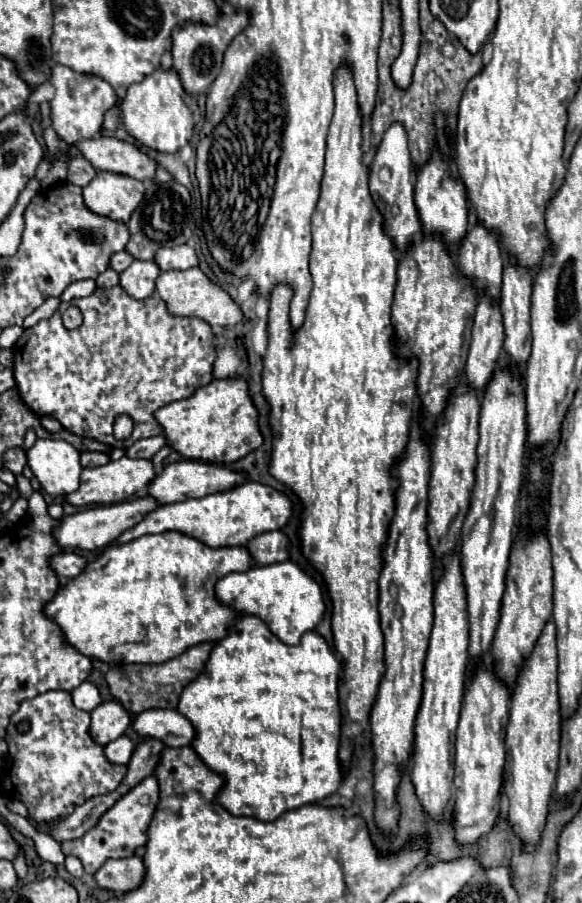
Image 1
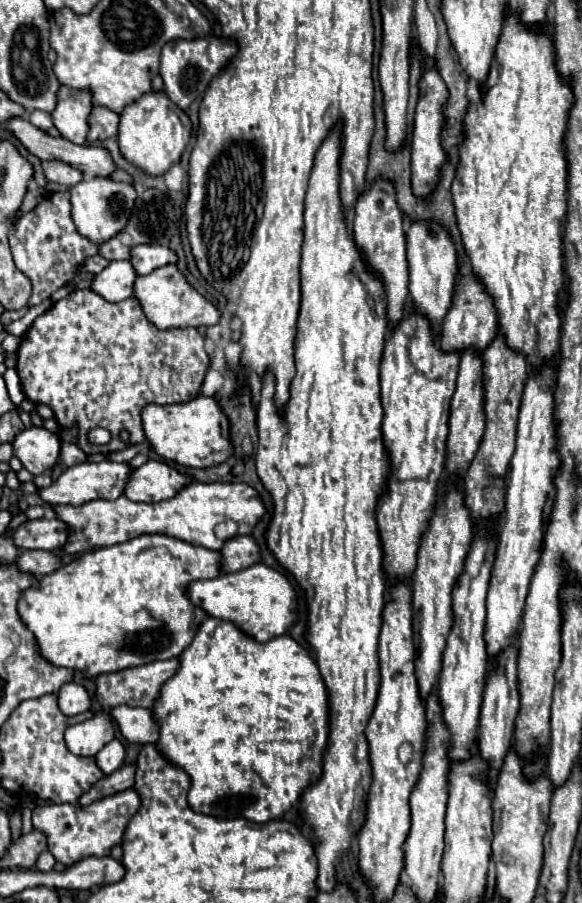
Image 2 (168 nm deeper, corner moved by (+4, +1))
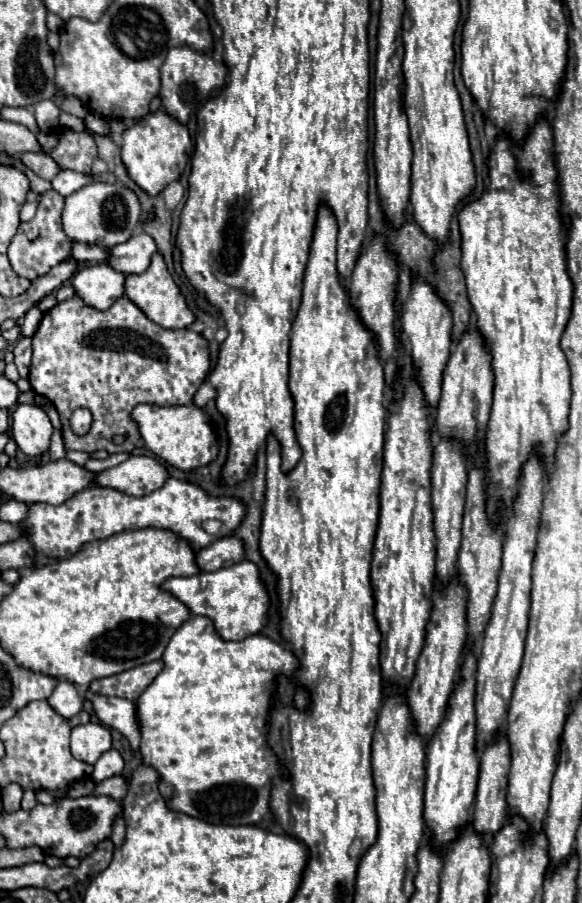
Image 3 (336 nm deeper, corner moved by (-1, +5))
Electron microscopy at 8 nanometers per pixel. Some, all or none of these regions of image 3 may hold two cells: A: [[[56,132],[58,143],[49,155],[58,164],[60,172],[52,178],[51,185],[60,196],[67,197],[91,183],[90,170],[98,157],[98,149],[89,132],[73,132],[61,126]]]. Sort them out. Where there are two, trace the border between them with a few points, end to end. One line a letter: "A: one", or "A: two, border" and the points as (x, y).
A: two, border (60, 171), (62, 169), (74, 169), (90, 174)

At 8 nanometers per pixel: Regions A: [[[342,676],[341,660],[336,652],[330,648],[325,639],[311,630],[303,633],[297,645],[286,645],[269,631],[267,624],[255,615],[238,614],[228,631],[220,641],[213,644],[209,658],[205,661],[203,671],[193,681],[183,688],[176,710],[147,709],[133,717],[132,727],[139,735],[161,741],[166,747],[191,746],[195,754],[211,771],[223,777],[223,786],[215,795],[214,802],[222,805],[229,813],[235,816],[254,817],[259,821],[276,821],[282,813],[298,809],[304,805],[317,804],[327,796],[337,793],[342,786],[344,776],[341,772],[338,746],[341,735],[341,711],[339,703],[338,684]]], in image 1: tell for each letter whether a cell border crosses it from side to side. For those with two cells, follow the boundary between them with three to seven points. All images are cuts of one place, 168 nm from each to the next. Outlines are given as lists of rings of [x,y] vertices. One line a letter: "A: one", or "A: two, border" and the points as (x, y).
A: two, border (175, 710), (178, 710), (194, 729), (190, 745)

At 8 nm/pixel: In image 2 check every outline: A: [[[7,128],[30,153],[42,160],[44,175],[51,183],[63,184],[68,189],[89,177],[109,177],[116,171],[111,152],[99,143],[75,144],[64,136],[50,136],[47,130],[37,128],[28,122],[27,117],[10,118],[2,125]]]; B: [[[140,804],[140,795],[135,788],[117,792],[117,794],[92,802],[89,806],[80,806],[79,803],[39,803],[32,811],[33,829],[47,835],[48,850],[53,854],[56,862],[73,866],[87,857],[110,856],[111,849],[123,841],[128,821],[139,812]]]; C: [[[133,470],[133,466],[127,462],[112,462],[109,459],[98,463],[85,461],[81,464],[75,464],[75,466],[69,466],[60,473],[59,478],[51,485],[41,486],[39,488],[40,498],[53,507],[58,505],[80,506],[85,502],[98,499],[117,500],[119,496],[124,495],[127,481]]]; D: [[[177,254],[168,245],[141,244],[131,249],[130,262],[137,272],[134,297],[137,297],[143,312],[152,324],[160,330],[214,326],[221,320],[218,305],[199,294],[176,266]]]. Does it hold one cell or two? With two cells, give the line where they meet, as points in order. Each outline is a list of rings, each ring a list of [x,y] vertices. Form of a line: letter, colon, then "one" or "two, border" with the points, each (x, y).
A: two, border (42, 161), (57, 159), (64, 163), (69, 163), (76, 167), (83, 174), (84, 178)
B: one
C: one
D: two, border (175, 264), (167, 263), (161, 267), (156, 267), (149, 273), (138, 275)

